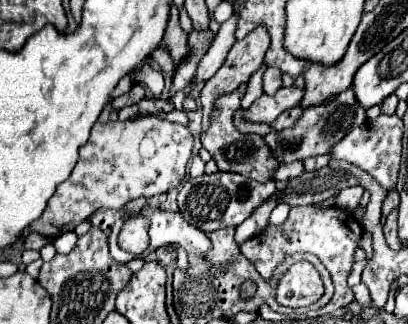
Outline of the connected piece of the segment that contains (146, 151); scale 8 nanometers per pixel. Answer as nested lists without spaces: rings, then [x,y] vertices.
[[[142,116],[108,124],[96,122],[88,144],[80,148],[80,160],[70,178],[56,188],[42,216],[32,222],[28,230],[54,240],[74,230],[98,210],[122,210],[136,198],[152,198],[174,190],[186,174],[193,143],[194,137],[186,126],[168,122],[160,116]]]

